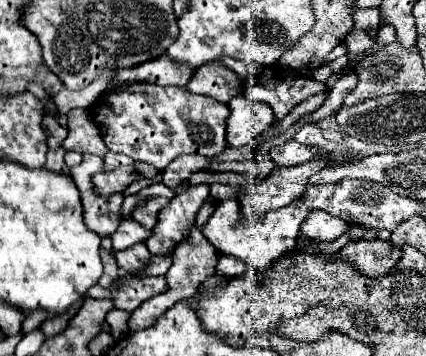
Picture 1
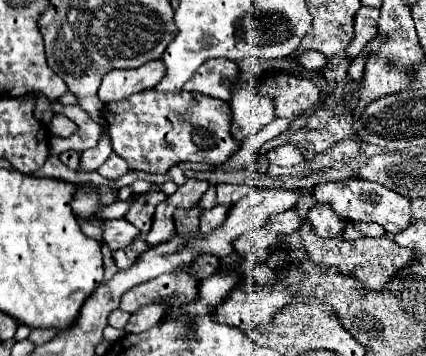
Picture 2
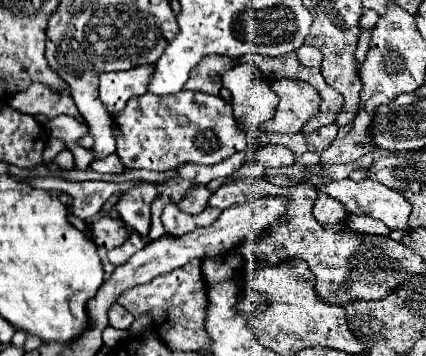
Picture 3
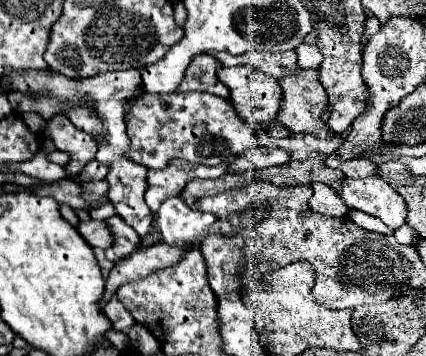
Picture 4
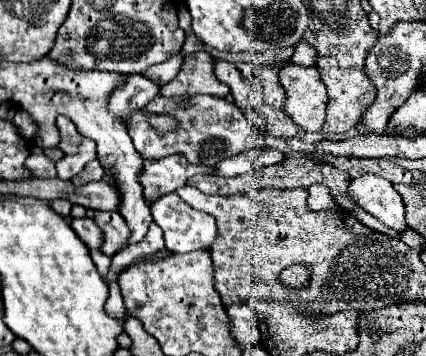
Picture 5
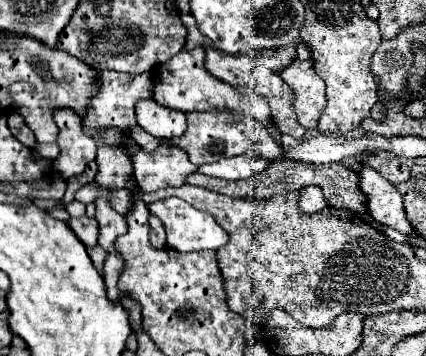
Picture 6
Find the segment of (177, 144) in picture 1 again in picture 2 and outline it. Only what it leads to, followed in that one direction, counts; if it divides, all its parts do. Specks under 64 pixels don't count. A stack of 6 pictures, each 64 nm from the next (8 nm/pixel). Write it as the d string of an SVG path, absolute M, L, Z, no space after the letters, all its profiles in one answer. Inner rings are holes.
M148 88L120 102L104 104L102 116L108 126L112 150L122 156L130 168L150 174L164 174L180 162L208 162L220 166L240 150L240 144L230 134L232 114L228 102L196 92L156 92Z

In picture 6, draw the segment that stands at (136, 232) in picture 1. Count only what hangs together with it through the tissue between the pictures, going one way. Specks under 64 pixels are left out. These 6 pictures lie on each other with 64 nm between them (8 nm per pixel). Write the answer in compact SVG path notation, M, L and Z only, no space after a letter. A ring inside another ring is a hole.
M82 216L82 218L70 218L68 226L72 228L72 232L84 242L86 248L92 248L96 246L96 220L94 218L88 218L88 216Z

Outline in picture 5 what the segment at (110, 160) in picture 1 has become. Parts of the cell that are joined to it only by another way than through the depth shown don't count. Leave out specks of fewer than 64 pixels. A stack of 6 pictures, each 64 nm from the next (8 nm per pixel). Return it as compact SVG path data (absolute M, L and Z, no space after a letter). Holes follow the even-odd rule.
M94 160L94 162L90 162L90 164L84 168L84 172L80 172L80 176L78 176L78 182L80 182L80 184L84 184L84 182L102 180L102 174L104 174L104 170L102 170L100 162L98 162L98 160Z

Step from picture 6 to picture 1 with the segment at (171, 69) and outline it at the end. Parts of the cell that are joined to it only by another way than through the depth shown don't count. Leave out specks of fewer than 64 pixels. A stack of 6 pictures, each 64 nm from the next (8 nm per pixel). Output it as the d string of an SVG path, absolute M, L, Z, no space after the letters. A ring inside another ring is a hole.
M206 64L204 68L198 68L198 72L188 84L188 90L194 94L210 96L222 104L228 104L230 98L242 92L242 82L234 72L230 72L224 66Z

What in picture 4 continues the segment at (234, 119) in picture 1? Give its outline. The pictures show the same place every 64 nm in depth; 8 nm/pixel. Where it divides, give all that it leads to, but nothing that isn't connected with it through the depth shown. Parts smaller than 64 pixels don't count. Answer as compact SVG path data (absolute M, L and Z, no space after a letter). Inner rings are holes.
M246 64L246 66L234 66L234 68L220 68L218 70L218 78L222 84L228 86L230 90L230 102L236 108L236 112L242 116L244 122L248 124L262 124L262 122L270 122L270 130L268 134L274 138L286 138L290 136L290 132L286 128L282 128L280 124L276 124L276 114L280 108L280 84L276 78L260 72L258 68Z

